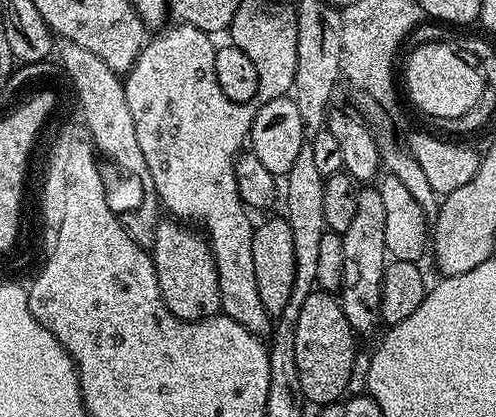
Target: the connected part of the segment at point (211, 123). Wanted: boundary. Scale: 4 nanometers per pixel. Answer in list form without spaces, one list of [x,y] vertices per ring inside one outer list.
[[[180,22],[174,23],[174,28],[165,26],[156,34],[150,35],[146,39],[145,47],[141,49],[139,58],[131,66],[129,72],[124,73],[123,83],[127,98],[128,109],[131,110],[132,121],[135,124],[136,137],[139,140],[139,147],[143,150],[143,157],[147,160],[148,169],[155,180],[155,190],[160,200],[160,207],[164,209],[170,217],[176,218],[181,222],[193,222],[189,220],[198,220],[200,231],[204,233],[209,242],[209,249],[213,251],[215,258],[215,270],[219,276],[219,298],[221,299],[221,312],[230,316],[239,326],[247,326],[247,330],[258,334],[265,334],[270,331],[271,317],[267,309],[263,306],[262,299],[259,298],[259,288],[255,286],[255,262],[251,258],[251,242],[253,241],[254,221],[249,221],[250,213],[245,207],[239,194],[237,179],[233,173],[233,162],[235,157],[246,147],[249,131],[253,125],[253,119],[257,113],[258,107],[252,104],[240,104],[231,102],[227,94],[223,94],[223,89],[219,86],[219,78],[215,78],[215,54],[218,45],[213,44],[214,37],[210,33],[199,30],[190,24]]]

